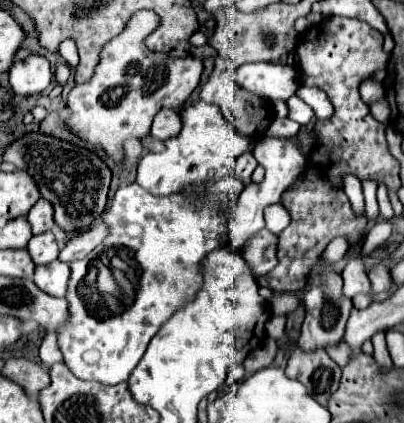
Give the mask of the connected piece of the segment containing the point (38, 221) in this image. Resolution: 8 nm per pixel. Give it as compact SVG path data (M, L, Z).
M38 199L38 203L30 209L28 213L28 221L32 225L32 233L44 233L48 229L54 227L54 213L52 213L52 205L48 205L48 201Z

